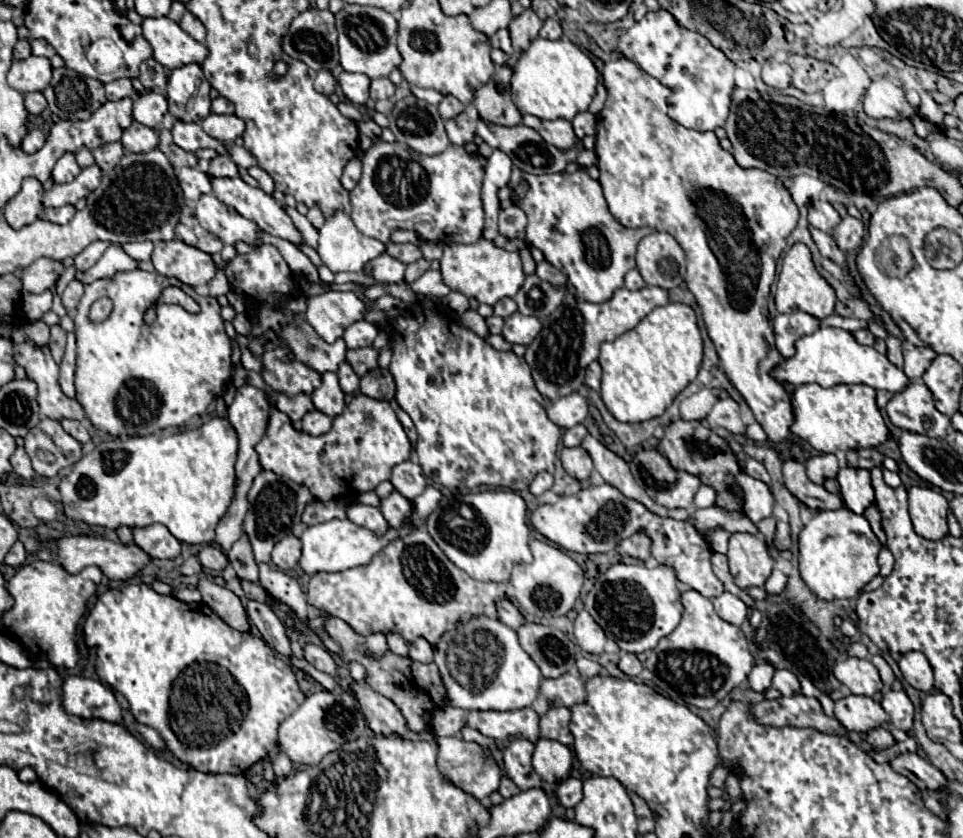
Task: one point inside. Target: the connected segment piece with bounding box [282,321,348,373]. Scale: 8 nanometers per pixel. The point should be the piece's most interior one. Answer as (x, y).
(307, 346)

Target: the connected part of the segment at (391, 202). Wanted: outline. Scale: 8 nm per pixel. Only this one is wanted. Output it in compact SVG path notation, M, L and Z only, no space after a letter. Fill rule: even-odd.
M376 141L362 157L362 179L350 191L352 203L352 219L354 225L364 233L382 243L390 241L390 233L394 229L412 229L422 239L434 243L476 243L482 239L484 229L484 211L482 211L482 179L486 169L486 157L480 153L470 155L460 145L450 145L442 155L420 155L418 151L406 147L404 143L386 143Z

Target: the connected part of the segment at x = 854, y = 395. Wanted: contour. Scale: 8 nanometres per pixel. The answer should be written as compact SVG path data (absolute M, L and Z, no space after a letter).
M816 383L798 385L792 393L794 423L790 431L808 441L822 453L836 453L858 447L876 447L886 441L888 429L876 407L876 391L870 385L834 385L820 387Z

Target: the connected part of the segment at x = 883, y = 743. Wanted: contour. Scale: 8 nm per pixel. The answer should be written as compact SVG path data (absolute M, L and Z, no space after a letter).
M884 727L868 731L866 741L868 741L872 747L876 747L876 749L888 749L888 747L896 745L894 737L892 737L892 735L890 735L890 731L888 731L888 729L884 729Z

